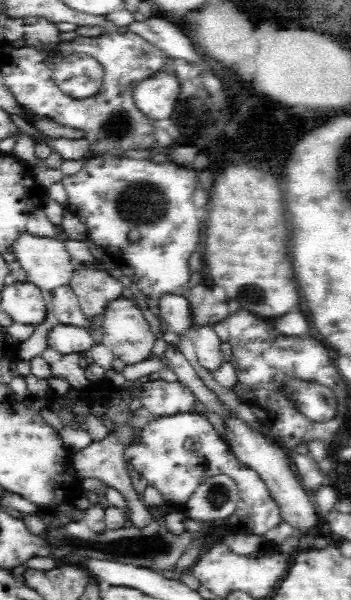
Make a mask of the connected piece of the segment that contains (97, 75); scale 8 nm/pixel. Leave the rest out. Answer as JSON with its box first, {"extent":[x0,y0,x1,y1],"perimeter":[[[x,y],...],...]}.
{"extent":[52,54,104,100],"perimeter":[[[52,54],[52,74],[56,86],[76,100],[86,100],[102,88],[104,68],[86,54]]]}

